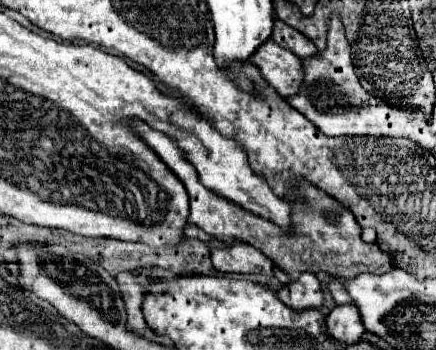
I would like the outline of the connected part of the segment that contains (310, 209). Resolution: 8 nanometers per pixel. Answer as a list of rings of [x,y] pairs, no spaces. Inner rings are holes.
[[[132,122],[132,128],[140,134],[140,138],[144,138],[144,142],[150,144],[150,148],[156,150],[156,154],[164,160],[164,164],[176,172],[176,176],[184,182],[188,196],[190,196],[190,216],[188,222],[202,228],[204,232],[208,232],[210,236],[222,240],[222,242],[244,242],[250,244],[254,248],[258,248],[260,252],[264,252],[282,272],[290,274],[290,280],[296,282],[296,278],[302,272],[324,272],[328,276],[340,278],[340,280],[352,280],[362,272],[372,272],[372,274],[386,274],[390,272],[392,264],[390,264],[390,256],[386,252],[380,250],[380,246],[374,244],[366,244],[362,240],[362,228],[356,222],[356,218],[352,216],[352,212],[342,210],[338,202],[334,202],[330,196],[322,194],[320,190],[316,190],[314,186],[302,182],[302,186],[298,188],[302,192],[302,196],[306,198],[304,204],[292,204],[292,218],[294,218],[294,234],[286,236],[280,228],[276,228],[276,224],[252,216],[250,212],[244,212],[240,206],[232,204],[230,200],[214,194],[212,190],[204,188],[198,180],[198,174],[194,170],[194,166],[184,158],[184,154],[178,150],[176,142],[170,140],[166,134],[160,134],[156,130],[152,130],[148,124],[142,122]],[[338,210],[338,222],[332,224],[324,218],[322,212],[334,212]]]

